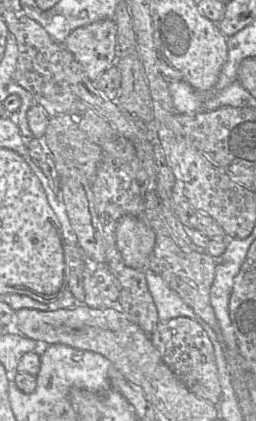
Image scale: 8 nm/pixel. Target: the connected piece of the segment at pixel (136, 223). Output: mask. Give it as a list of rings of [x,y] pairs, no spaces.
[[[127,215],[119,221],[116,246],[127,266],[146,271],[155,244],[155,232],[142,219]]]

